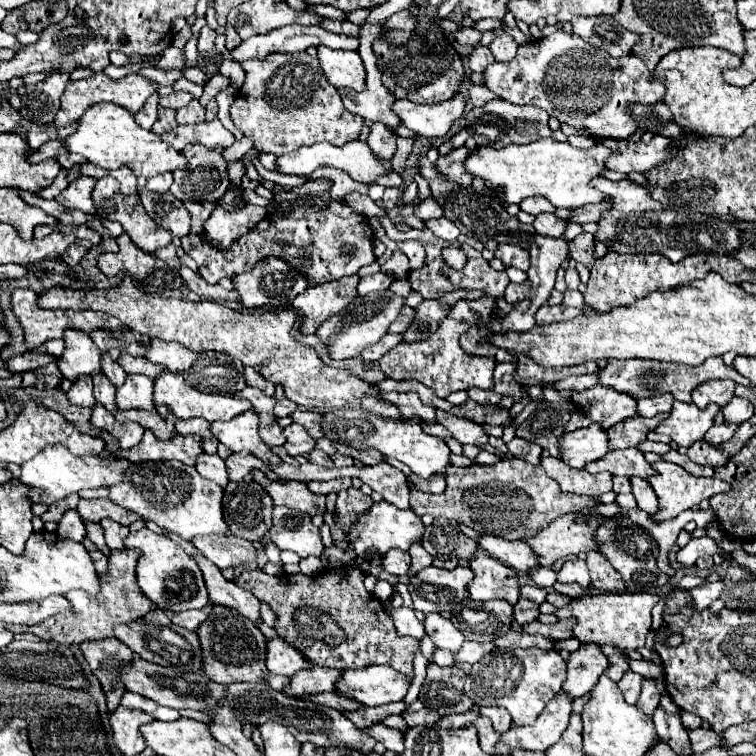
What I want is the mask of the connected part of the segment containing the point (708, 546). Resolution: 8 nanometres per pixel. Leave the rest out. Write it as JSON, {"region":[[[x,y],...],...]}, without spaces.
{"region":[[[704,535],[704,537],[700,537],[700,539],[692,539],[684,549],[680,549],[678,555],[676,555],[676,559],[678,559],[680,563],[684,563],[686,567],[690,567],[690,565],[696,563],[696,559],[708,557],[708,555],[714,555],[714,553],[722,554],[725,561],[731,559],[731,555],[721,550],[712,537]]]}

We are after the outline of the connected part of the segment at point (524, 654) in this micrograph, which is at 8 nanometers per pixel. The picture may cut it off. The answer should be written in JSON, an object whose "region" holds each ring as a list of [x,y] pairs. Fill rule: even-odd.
{"region":[[[496,649],[482,661],[472,665],[466,677],[466,693],[474,705],[500,705],[512,715],[514,725],[530,725],[536,721],[544,705],[562,689],[566,677],[566,661],[556,651],[542,649]]]}

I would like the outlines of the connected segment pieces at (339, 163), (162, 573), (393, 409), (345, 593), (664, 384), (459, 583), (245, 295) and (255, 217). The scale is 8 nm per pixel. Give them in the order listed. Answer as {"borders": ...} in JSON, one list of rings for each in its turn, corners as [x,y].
{"borders":[[[[352,141],[348,145],[332,145],[332,143],[316,143],[304,149],[298,149],[294,153],[282,155],[278,157],[278,171],[284,175],[308,175],[312,171],[316,171],[318,167],[334,167],[334,169],[342,169],[346,171],[354,181],[360,183],[374,183],[380,175],[388,175],[394,171],[392,161],[388,161],[388,165],[384,165],[384,161],[380,161],[380,157],[376,157],[376,153],[372,153],[372,149],[368,149],[368,143],[362,141]]],[[[144,527],[140,531],[130,533],[124,539],[124,545],[128,549],[134,547],[142,553],[142,557],[138,559],[138,567],[136,567],[136,579],[138,579],[142,593],[148,599],[152,599],[160,609],[180,613],[186,609],[202,609],[208,603],[206,585],[204,585],[204,579],[196,561],[182,547],[178,547],[172,539],[168,539],[166,535],[152,533],[150,529]]],[[[126,277],[116,289],[108,291],[88,291],[78,293],[70,289],[50,289],[40,293],[38,305],[44,309],[74,309],[74,311],[104,311],[108,315],[118,317],[126,327],[148,335],[160,337],[162,341],[178,341],[194,353],[204,351],[222,351],[236,359],[240,359],[246,367],[254,367],[262,373],[270,383],[282,383],[286,397],[304,409],[312,409],[318,413],[326,413],[328,409],[366,409],[374,411],[380,417],[398,419],[400,409],[394,403],[384,401],[380,395],[368,395],[374,383],[368,383],[356,377],[348,369],[328,367],[320,355],[292,337],[292,327],[298,317],[292,309],[284,311],[254,311],[254,313],[238,313],[224,305],[212,301],[184,301],[184,299],[162,299],[150,293],[144,293],[134,285],[130,277]]],[[[356,565],[346,567],[332,567],[320,575],[306,577],[302,573],[298,575],[276,575],[270,577],[262,569],[244,569],[236,579],[236,585],[244,587],[246,591],[254,593],[260,601],[266,601],[272,611],[276,613],[276,631],[278,635],[300,649],[314,665],[320,667],[336,667],[336,669],[358,669],[368,665],[390,665],[396,671],[404,673],[406,677],[414,677],[414,651],[418,645],[416,637],[400,637],[394,621],[386,613],[384,605],[366,591],[364,587],[364,573]]],[[[710,357],[708,361],[704,361],[698,367],[690,367],[690,365],[678,365],[678,363],[664,363],[664,361],[650,361],[650,359],[610,359],[606,369],[600,369],[600,385],[612,387],[616,391],[624,391],[630,393],[632,397],[650,397],[650,395],[660,395],[660,393],[672,393],[674,399],[678,401],[692,401],[690,393],[696,385],[710,381],[710,379],[732,379],[740,385],[748,385],[748,381],[744,381],[744,377],[740,373],[736,373],[736,369],[724,365],[722,357]]],[[[458,565],[456,569],[426,567],[408,581],[408,589],[414,601],[414,609],[422,613],[452,613],[456,601],[468,599],[468,583],[472,581],[472,569]]],[[[268,257],[254,269],[232,277],[234,291],[240,295],[242,307],[284,307],[302,293],[308,283],[282,259]]],[[[250,203],[238,211],[226,211],[216,207],[204,225],[206,237],[216,249],[230,247],[236,239],[240,239],[246,233],[246,229],[252,229],[264,217],[266,209]]]]}

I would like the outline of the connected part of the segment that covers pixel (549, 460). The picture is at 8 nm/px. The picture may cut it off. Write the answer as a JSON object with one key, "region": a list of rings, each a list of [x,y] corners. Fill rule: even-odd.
{"region":[[[546,449],[542,451],[540,463],[542,463],[544,471],[552,479],[558,481],[558,485],[564,493],[578,493],[578,495],[598,497],[602,493],[612,491],[612,475],[610,473],[592,475],[586,469],[572,469],[560,457],[552,457]]]}

